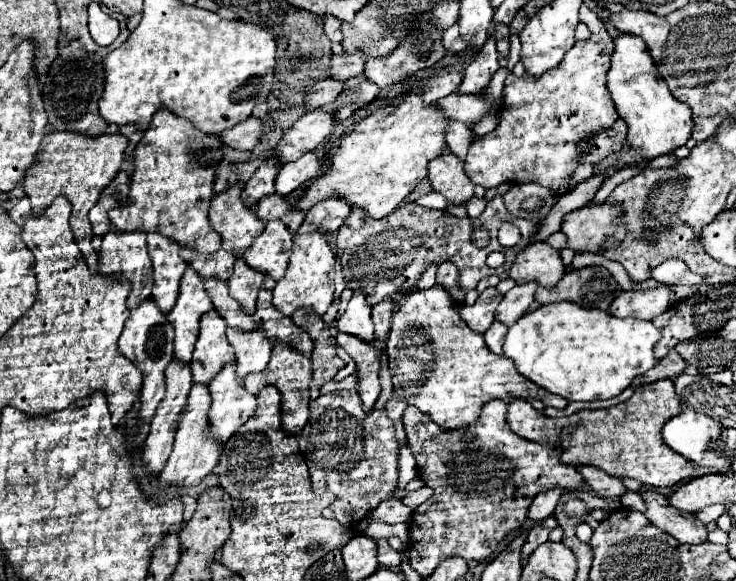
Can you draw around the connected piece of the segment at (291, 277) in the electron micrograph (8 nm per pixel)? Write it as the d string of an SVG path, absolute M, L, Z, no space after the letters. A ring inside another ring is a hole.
M295 233L293 235L293 251L285 277L273 289L273 305L283 313L283 317L291 317L299 307L313 309L315 315L323 317L329 305L333 303L333 277L335 277L335 255L327 237L321 233Z

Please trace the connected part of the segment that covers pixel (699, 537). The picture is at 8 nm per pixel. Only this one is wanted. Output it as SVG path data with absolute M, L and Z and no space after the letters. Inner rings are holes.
M649 489L649 491L641 491L641 497L647 503L645 517L661 531L689 545L699 545L707 541L707 527L701 521L697 521L691 513L683 513L671 507L663 493Z

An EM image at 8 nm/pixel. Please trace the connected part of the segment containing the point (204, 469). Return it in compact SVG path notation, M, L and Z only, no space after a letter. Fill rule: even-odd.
M195 383L191 387L187 405L183 409L181 421L179 421L177 431L175 431L173 453L171 453L165 469L159 475L159 487L167 487L167 485L193 487L193 485L199 485L217 465L221 451L219 451L219 445L215 443L215 439L211 437L211 427L209 427L209 421L207 421L209 407L211 407L211 395L209 395L207 385Z

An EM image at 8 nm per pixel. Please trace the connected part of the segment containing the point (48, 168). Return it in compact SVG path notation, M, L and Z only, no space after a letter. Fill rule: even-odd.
M47 133L43 137L43 145L39 147L37 159L27 169L23 189L25 195L31 201L33 215L43 213L55 197L63 195L71 201L71 231L75 235L75 241L87 261L87 267L91 273L99 273L99 259L91 245L91 225L87 219L87 213L97 203L101 191L111 183L111 179L119 173L119 167L123 163L123 153L127 147L127 137L123 135L99 135L99 137L87 137L81 133ZM83 239L83 241L79 241Z

